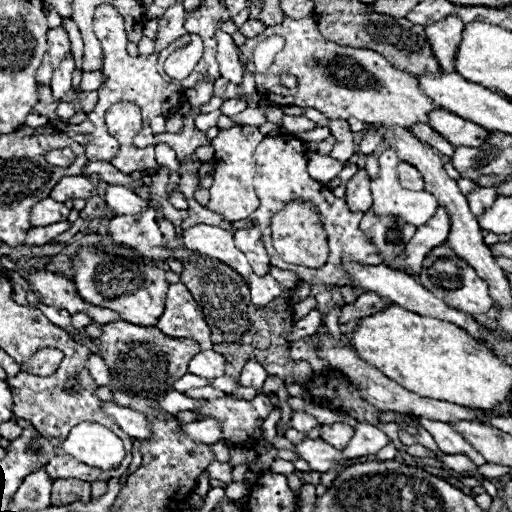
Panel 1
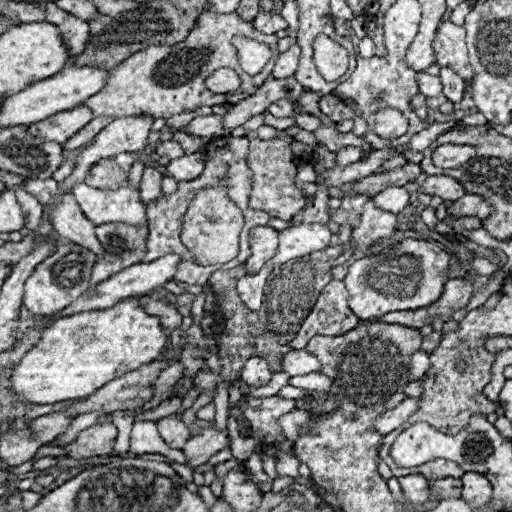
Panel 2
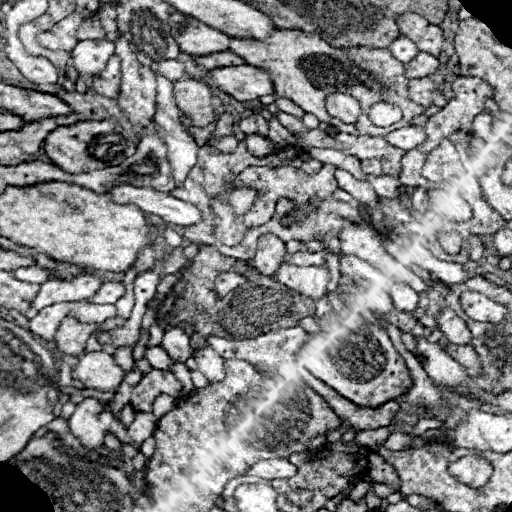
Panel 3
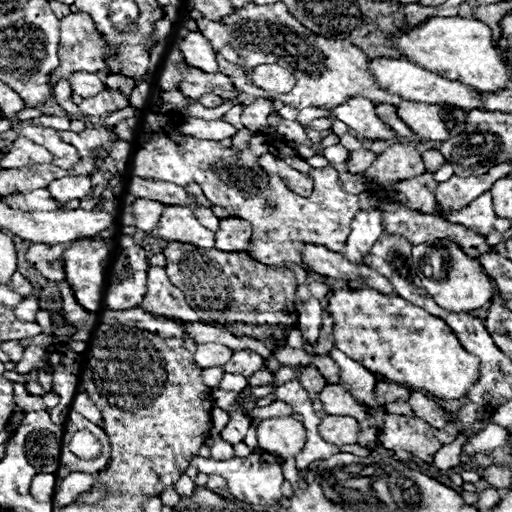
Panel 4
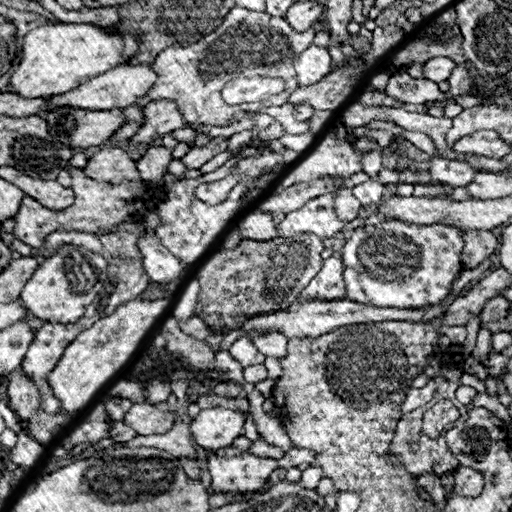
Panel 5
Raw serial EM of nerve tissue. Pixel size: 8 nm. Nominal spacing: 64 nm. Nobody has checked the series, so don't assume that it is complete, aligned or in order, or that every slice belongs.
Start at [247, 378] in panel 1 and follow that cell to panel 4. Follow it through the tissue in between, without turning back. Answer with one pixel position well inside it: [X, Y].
[245, 363]

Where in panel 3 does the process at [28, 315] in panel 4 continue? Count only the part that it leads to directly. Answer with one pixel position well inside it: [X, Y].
[422, 426]

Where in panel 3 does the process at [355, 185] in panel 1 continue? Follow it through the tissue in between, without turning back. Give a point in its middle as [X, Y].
[224, 129]

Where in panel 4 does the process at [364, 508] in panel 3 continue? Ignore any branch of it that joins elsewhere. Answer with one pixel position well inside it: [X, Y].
[28, 403]

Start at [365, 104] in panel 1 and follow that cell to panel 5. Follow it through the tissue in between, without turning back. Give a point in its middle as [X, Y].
[250, 44]

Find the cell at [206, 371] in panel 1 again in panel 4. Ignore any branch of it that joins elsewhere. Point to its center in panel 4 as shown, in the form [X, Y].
[209, 356]

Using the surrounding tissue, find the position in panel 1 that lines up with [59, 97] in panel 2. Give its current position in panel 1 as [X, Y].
[452, 97]

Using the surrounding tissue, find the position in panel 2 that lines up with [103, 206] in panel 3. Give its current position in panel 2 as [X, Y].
[108, 313]

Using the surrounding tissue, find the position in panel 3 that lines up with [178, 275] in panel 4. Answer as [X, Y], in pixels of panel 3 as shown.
[285, 318]

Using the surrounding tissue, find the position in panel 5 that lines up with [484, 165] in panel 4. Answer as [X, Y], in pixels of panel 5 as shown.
[28, 171]

